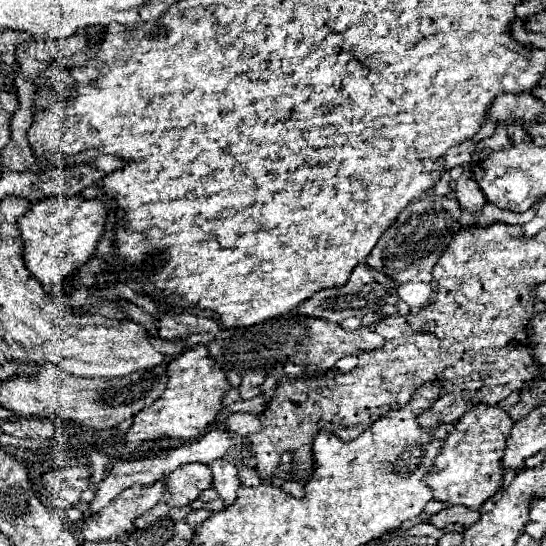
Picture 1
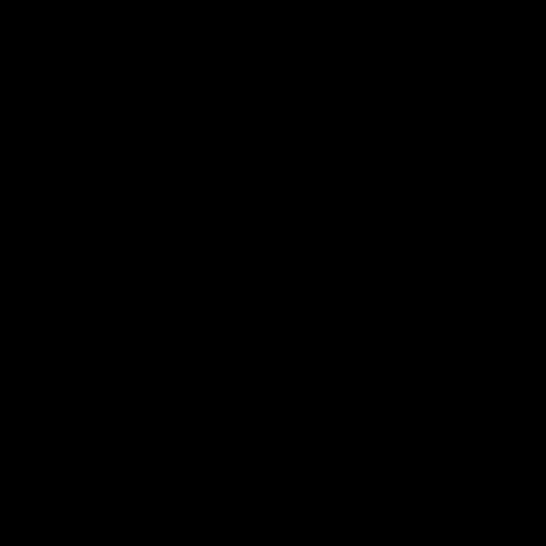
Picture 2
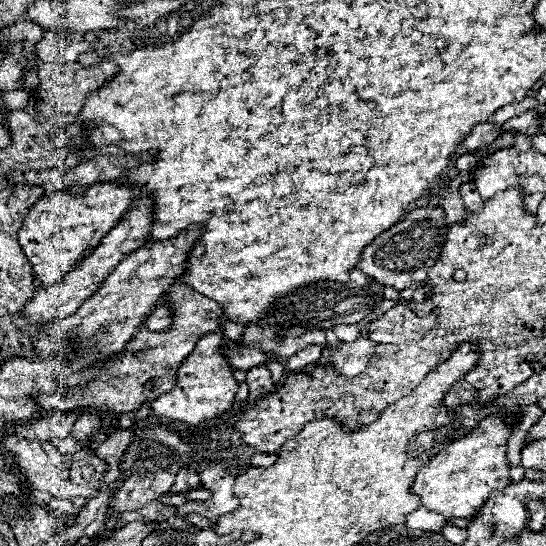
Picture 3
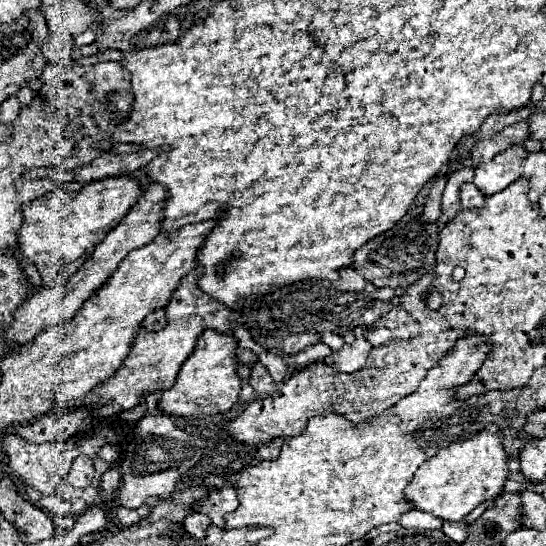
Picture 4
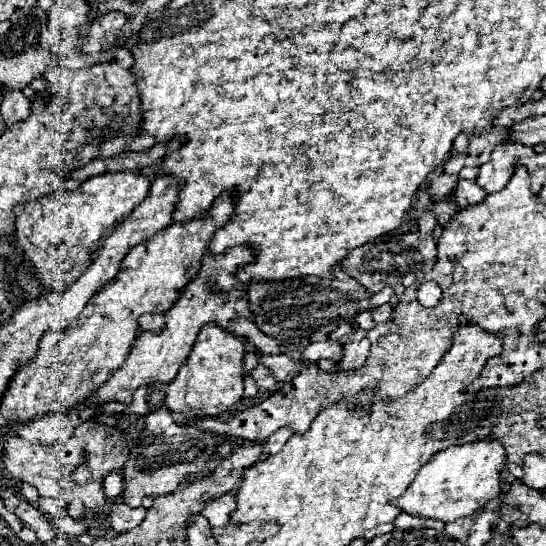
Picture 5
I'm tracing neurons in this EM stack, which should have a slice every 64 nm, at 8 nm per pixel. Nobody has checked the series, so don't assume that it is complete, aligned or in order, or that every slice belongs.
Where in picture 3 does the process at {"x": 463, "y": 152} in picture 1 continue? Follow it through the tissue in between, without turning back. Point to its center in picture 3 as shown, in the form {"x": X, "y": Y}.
{"x": 484, "y": 133}

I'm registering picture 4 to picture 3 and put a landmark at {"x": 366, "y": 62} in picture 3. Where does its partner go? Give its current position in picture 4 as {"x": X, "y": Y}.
{"x": 366, "y": 62}

